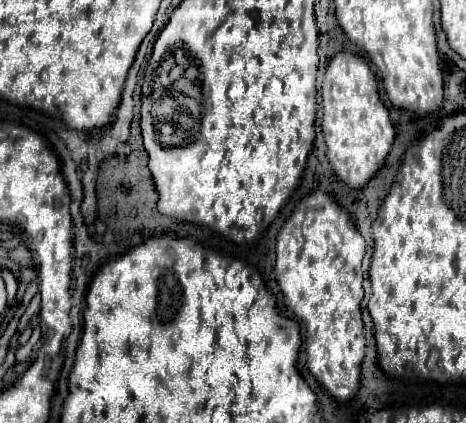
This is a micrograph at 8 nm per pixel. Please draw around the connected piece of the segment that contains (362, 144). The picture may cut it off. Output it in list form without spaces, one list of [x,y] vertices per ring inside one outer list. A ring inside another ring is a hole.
[[[337,53],[329,59],[323,79],[323,121],[321,129],[327,145],[327,159],[335,175],[351,189],[361,189],[385,163],[395,139],[389,111],[379,97],[379,83],[363,57],[355,53]]]

